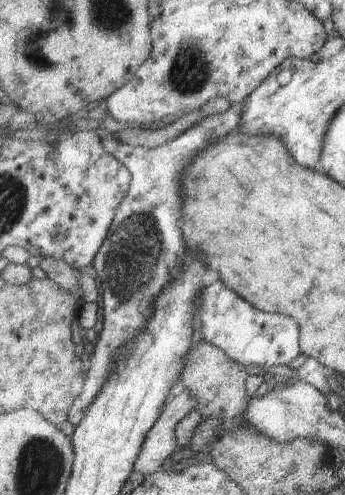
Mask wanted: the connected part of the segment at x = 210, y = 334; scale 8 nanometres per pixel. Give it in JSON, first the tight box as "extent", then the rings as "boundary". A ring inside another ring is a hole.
{"extent":[203,276,301,370],"boundary":[[[214,276],[203,290],[203,298],[203,334],[207,341],[220,347],[233,360],[245,366],[267,366],[271,370],[279,365],[287,366],[301,356],[300,328],[293,317],[259,310],[226,282]]]}

